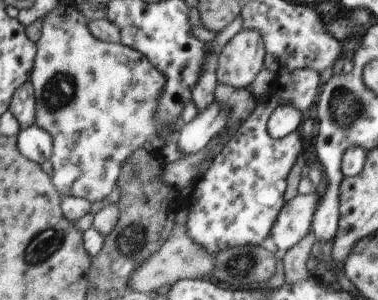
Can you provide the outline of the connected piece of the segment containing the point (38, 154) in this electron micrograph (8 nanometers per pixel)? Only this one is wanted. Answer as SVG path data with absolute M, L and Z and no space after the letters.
M32 125L18 133L17 146L23 156L42 164L52 156L53 137L45 129Z

